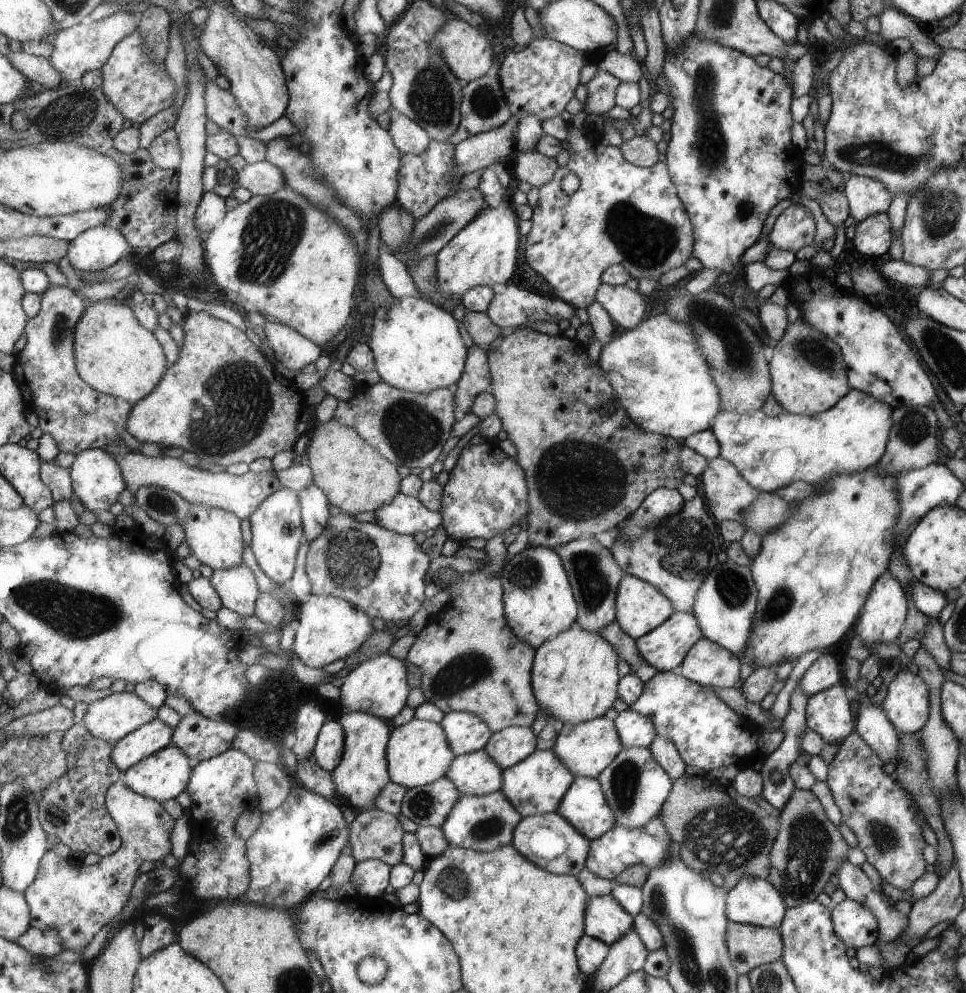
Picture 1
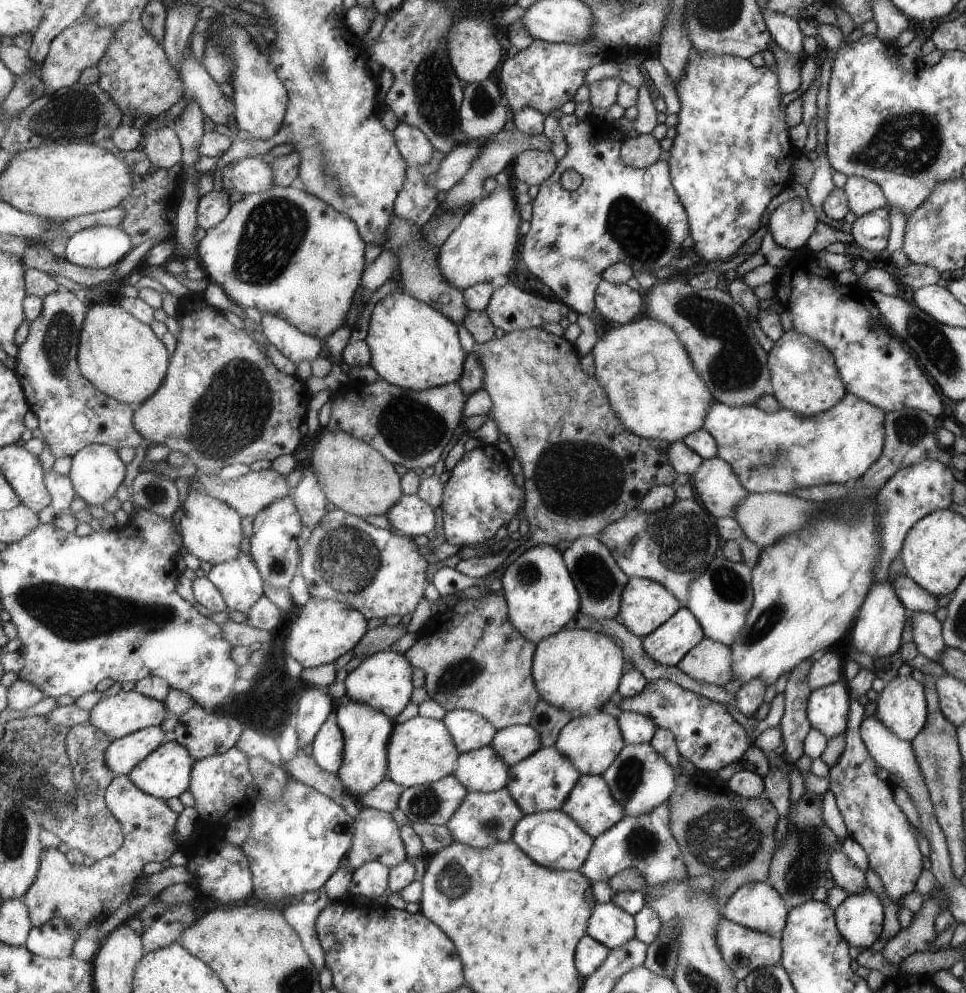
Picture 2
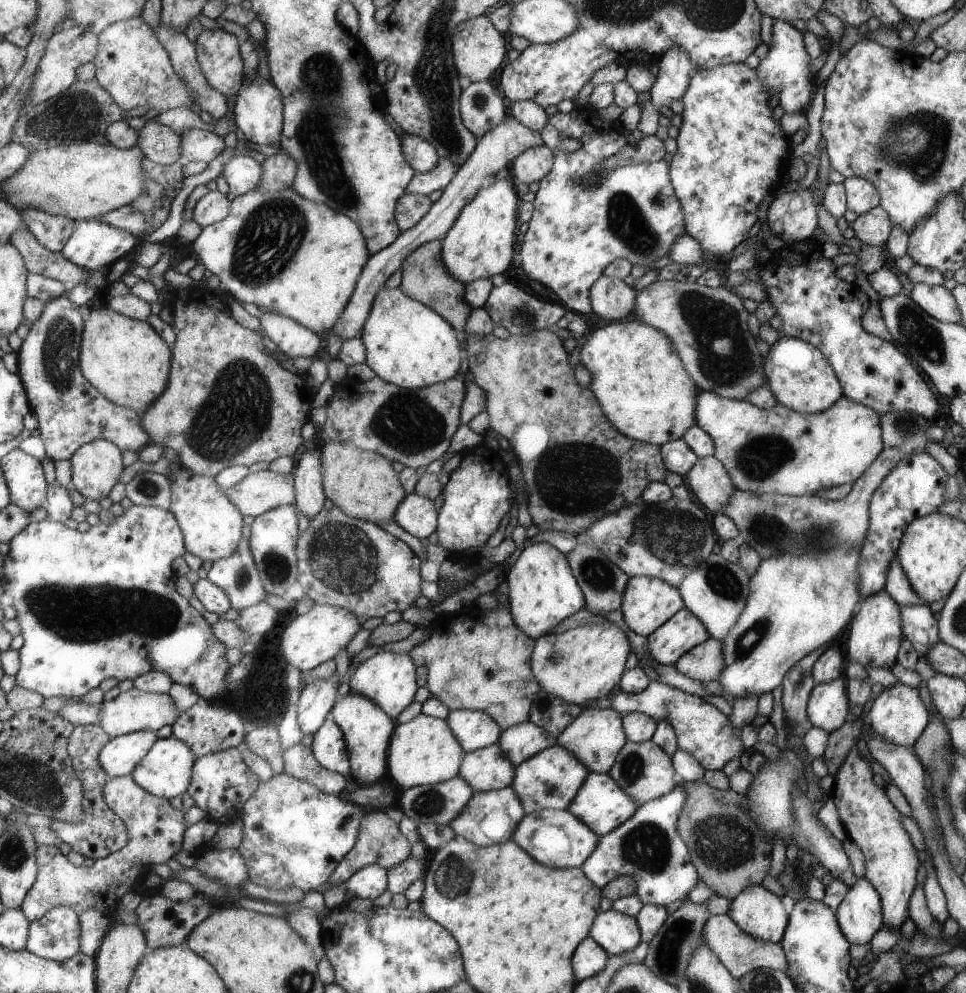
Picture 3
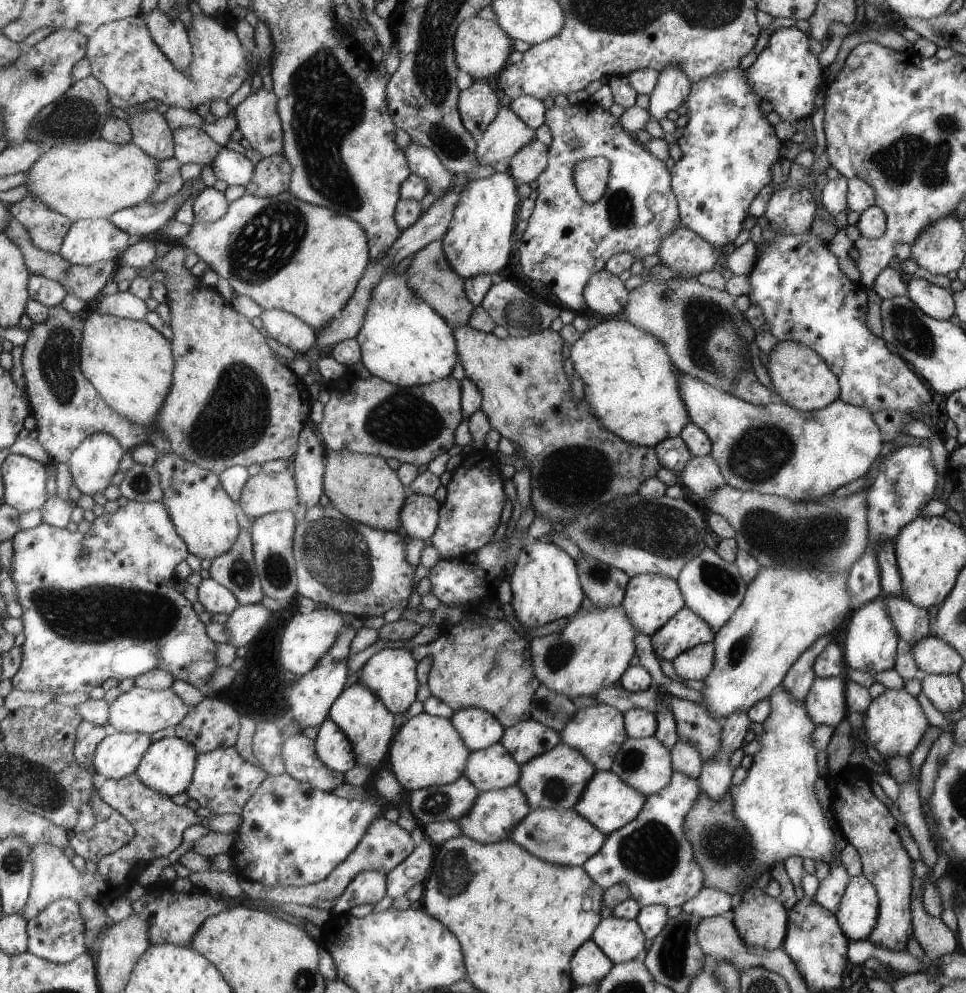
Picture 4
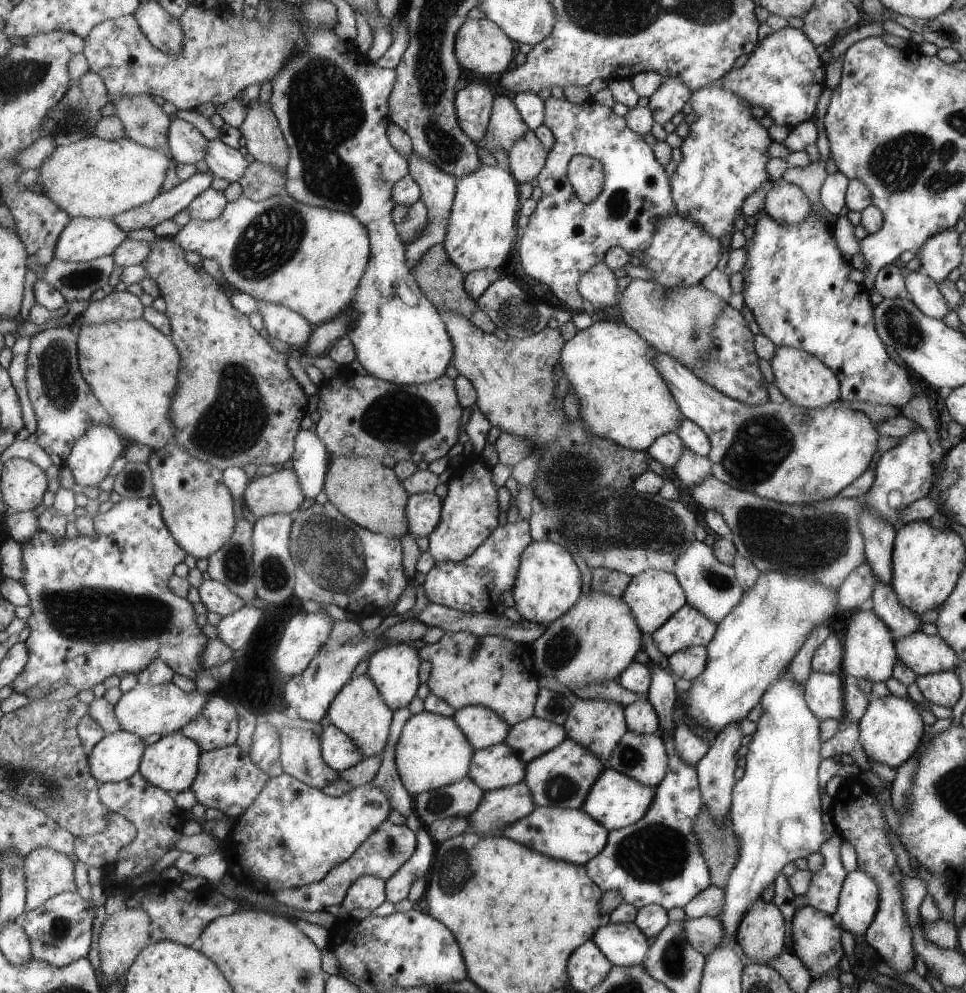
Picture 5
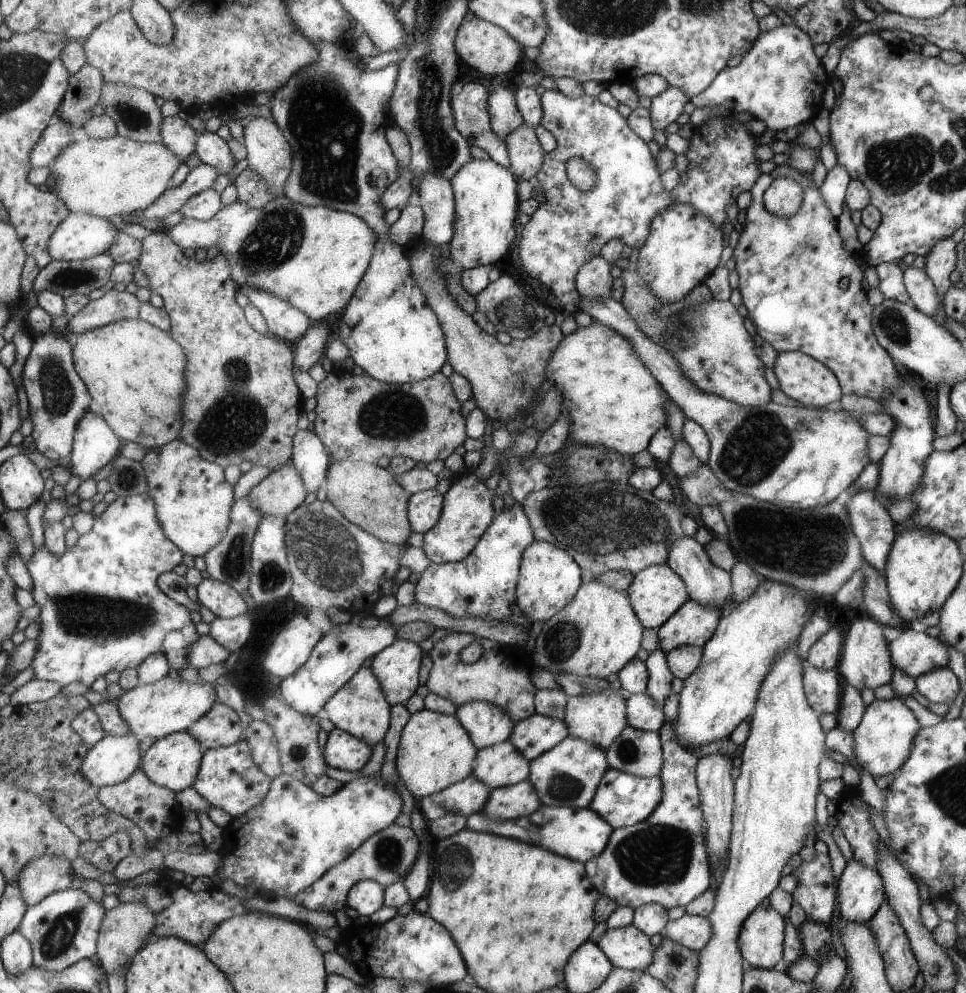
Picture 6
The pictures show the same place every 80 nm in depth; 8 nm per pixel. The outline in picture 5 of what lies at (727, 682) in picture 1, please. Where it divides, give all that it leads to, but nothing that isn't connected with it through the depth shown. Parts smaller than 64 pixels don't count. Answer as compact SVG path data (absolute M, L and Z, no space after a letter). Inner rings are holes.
M696 646L681 649L665 658L676 679L695 679L707 666L706 646Z

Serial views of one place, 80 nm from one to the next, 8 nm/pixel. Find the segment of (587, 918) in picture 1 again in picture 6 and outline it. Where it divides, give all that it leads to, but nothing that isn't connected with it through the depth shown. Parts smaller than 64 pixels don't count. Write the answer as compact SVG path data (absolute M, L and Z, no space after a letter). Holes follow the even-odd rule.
M632 924L607 929L596 944L613 967L643 970L652 962L655 939L648 937Z

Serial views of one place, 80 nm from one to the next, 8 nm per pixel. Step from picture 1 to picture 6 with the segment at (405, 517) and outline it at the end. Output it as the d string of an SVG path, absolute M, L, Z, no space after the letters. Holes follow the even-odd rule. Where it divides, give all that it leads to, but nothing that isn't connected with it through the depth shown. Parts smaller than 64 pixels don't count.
M437 490L418 492L408 502L412 529L423 535L432 530L439 522L445 504L445 494Z

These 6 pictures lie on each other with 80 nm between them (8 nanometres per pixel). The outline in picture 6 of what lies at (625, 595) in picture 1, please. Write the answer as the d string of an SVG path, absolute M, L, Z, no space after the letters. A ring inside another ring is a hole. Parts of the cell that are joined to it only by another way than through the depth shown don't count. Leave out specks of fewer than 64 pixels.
M649 565L643 571L636 572L624 592L631 601L632 609L636 613L637 620L645 628L658 629L663 626L689 599L688 589L684 581L667 565Z

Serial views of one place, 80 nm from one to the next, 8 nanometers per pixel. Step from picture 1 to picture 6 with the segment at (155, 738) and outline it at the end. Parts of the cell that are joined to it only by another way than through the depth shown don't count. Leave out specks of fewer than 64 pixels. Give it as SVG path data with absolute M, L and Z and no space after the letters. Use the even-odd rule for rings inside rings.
M133 733L107 735L89 749L84 758L84 775L100 789L125 782L141 766L143 752Z

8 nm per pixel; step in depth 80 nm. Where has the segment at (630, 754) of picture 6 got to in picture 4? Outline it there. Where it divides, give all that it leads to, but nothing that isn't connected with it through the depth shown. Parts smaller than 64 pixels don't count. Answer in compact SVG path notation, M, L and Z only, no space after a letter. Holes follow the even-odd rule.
M651 735L642 739L627 737L620 750L616 752L610 771L614 772L643 797L648 797L665 788L674 769L672 768L670 750L655 739L654 735Z

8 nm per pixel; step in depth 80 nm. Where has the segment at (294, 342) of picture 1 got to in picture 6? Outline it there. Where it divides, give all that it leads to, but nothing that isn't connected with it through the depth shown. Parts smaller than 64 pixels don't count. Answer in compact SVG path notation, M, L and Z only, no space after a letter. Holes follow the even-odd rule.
M247 287L249 301L262 313L270 334L292 344L299 342L312 327L311 319L300 308L274 294Z

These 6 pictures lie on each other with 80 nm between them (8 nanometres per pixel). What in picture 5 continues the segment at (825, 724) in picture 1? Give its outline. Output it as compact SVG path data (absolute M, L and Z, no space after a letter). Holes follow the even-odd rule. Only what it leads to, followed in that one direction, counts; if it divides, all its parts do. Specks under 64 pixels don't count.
M811 671L803 686L804 700L819 722L844 716L844 690L839 674Z

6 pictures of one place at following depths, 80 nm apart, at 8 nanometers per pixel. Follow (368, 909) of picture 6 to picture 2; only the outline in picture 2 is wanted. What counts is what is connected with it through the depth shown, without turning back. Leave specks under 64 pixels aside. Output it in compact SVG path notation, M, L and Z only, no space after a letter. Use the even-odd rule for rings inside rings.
M371 861L355 870L350 884L352 896L365 896L372 903L389 889L390 868L382 862Z

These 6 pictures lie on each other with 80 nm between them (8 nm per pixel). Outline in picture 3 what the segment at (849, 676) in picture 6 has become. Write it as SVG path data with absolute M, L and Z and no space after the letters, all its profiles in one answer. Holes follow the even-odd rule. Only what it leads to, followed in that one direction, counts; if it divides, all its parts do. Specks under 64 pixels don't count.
M882 590L865 598L856 612L857 615L853 616L852 623L849 624L845 640L847 649L845 654L849 656L849 662L858 663L863 668L867 664L878 668L891 668L896 662L896 653L900 649L900 606Z

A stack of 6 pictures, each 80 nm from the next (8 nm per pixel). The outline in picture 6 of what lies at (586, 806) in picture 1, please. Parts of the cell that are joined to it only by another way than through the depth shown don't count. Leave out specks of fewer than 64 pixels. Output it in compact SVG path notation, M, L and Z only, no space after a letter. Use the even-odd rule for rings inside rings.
M608 769L604 772L587 807L588 810L597 813L612 829L634 825L636 822L644 821L652 813L660 802L662 788L659 776L643 778L617 769Z

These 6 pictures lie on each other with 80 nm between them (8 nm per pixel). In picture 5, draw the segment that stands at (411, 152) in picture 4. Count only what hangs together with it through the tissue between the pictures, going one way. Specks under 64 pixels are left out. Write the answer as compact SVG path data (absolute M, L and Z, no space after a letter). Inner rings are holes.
M412 152L408 158L410 162L410 173L414 176L414 179L421 185L422 199L428 206L428 218L429 226L425 228L425 232L406 248L406 256L408 265L411 268L415 268L416 264L419 264L419 258L423 256L424 252L427 252L429 248L437 243L443 243L446 239L451 213L453 210L453 203L456 197L456 188L460 179L443 169L440 169L432 160L420 157L419 154Z

